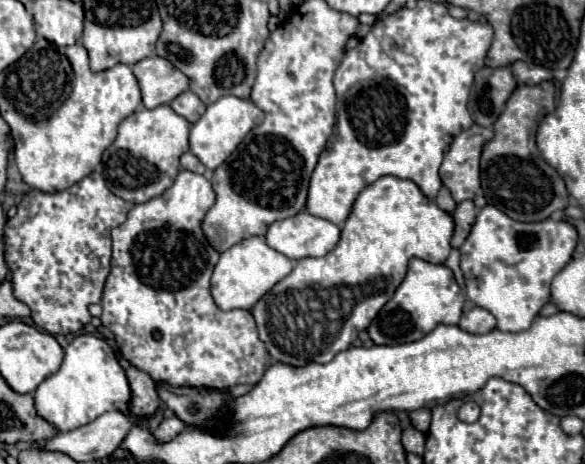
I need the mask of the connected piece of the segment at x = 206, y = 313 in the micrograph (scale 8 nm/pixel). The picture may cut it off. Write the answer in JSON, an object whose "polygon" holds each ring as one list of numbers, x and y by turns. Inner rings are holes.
{"polygon":[[181,170,173,182,171,188,167,188,159,198,151,198,149,202,143,204,135,204,129,214,127,220,111,230,111,238,113,238,113,258,111,258,111,272,105,280,105,290,103,290,103,298,101,298,101,306,103,306,103,314,101,314,101,324,105,328,109,328,115,334,115,342,119,346,119,350,123,352,123,356,137,366,139,370,147,372,155,382,167,382,171,386,193,386,193,388,231,388,237,384,257,384,259,378,263,378,267,366,273,364,271,356,267,354,263,342,257,336,257,326,255,320,251,316,249,310,221,310,217,308,217,304,211,298,211,290,209,290,209,280,213,274,213,268,219,260,219,252,211,248,211,244,207,244,203,232,201,232,201,222,203,216,207,214,207,210,215,204,215,192,211,188,211,182,195,172,189,170]]}

